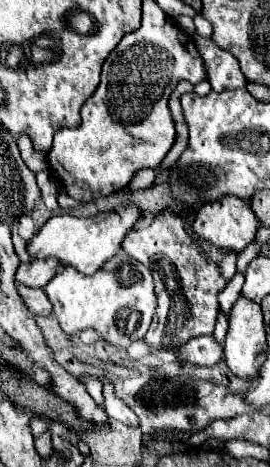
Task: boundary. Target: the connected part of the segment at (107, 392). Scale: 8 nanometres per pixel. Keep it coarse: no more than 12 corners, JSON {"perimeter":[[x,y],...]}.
{"perimeter":[[106,377],[104,409],[114,425],[138,427],[136,413],[120,397]]}

